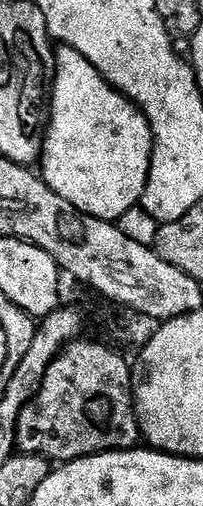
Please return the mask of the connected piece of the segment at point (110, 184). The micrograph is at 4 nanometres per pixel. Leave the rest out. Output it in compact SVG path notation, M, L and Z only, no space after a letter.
M61 44L55 53L57 75L45 149L39 159L40 177L79 212L116 223L143 196L151 168L153 133L144 112L123 97L83 52Z

